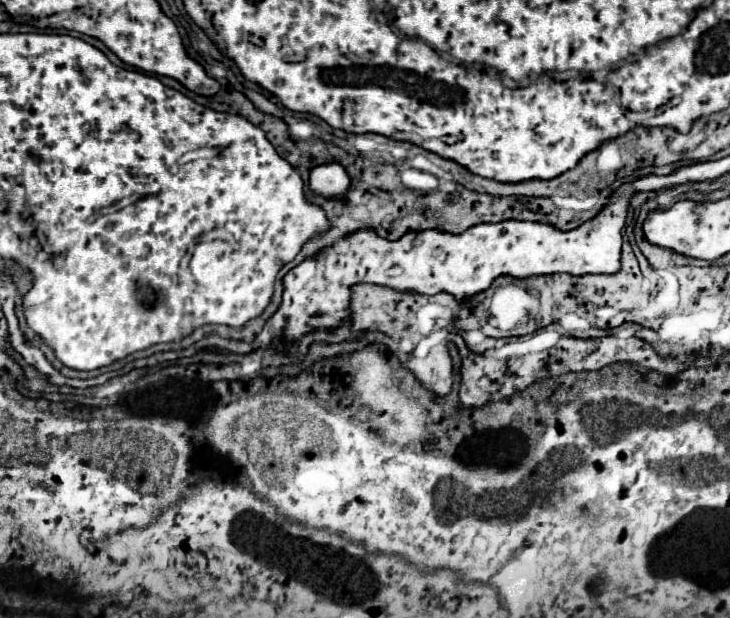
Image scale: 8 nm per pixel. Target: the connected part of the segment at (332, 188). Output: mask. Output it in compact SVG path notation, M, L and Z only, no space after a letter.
M339 163L319 165L311 169L311 189L325 197L345 195L349 189L349 177Z

